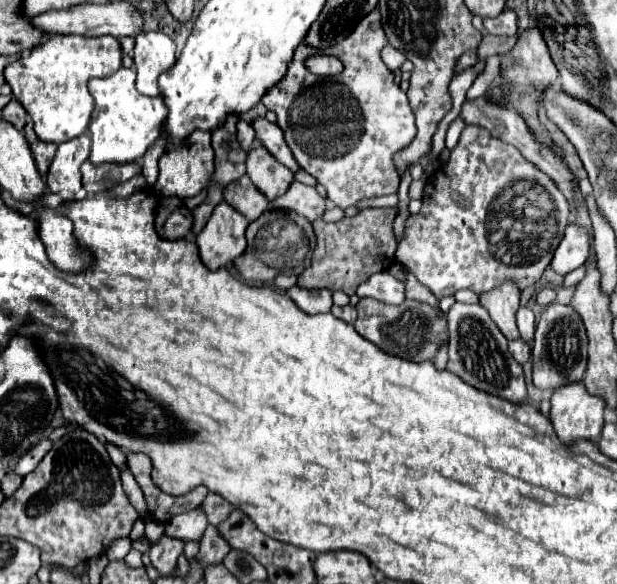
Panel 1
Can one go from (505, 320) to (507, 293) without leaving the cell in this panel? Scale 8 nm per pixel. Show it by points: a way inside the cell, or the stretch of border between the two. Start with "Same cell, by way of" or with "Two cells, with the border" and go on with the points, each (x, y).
Same cell, by way of (499, 314)

